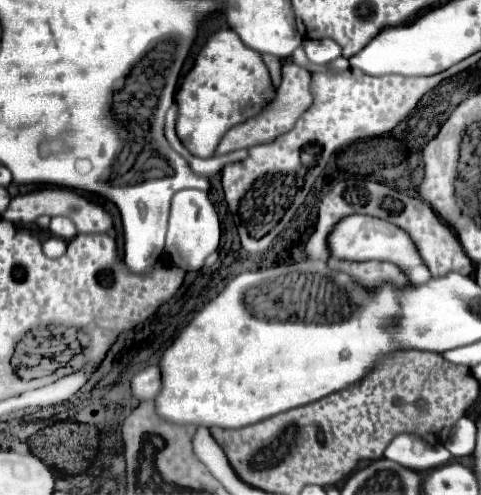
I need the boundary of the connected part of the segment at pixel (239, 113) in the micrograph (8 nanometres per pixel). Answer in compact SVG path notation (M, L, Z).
M223 29L217 31L207 45L201 49L197 55L195 67L185 75L179 91L175 93L175 103L177 103L177 137L181 143L191 151L195 157L211 157L215 153L215 147L219 145L219 139L235 125L259 115L271 101L275 99L275 87L271 85L269 71L261 59L261 55L239 39L239 35L233 29Z

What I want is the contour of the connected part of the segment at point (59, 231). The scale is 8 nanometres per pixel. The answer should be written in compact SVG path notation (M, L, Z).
M53 217L51 219L51 233L55 237L61 237L65 241L71 241L75 235L77 235L77 229L75 229L75 223L69 219L69 217Z

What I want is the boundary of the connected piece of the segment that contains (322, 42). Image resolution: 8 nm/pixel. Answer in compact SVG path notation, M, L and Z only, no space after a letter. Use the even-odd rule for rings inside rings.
M305 39L303 51L305 51L307 59L315 65L325 65L325 63L331 63L337 57L341 57L341 47L333 39L319 39L319 41Z

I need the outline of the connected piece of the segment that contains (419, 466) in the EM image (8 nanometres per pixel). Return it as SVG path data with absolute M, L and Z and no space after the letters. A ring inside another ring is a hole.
M403 433L389 443L385 457L411 471L429 471L445 465L451 453L443 445L429 445L415 435Z

